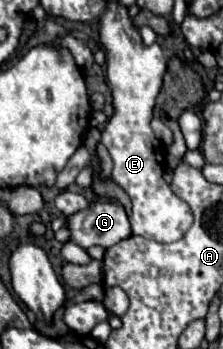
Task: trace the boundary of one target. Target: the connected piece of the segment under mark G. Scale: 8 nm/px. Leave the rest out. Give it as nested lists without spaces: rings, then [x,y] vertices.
[[[92,202],[88,208],[68,216],[70,240],[82,248],[114,246],[130,236],[128,216],[118,202]]]

